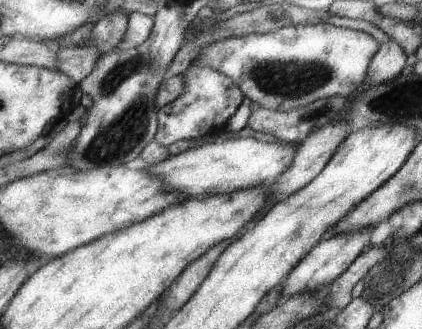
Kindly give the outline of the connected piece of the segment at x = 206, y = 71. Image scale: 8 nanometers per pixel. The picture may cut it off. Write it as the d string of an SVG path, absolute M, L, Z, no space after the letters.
M192 63L183 76L186 78L184 94L157 110L157 133L154 138L163 145L172 146L177 141L200 139L225 130L227 120L238 110L245 97L240 87L236 86L231 78L207 66L198 66L198 64Z

